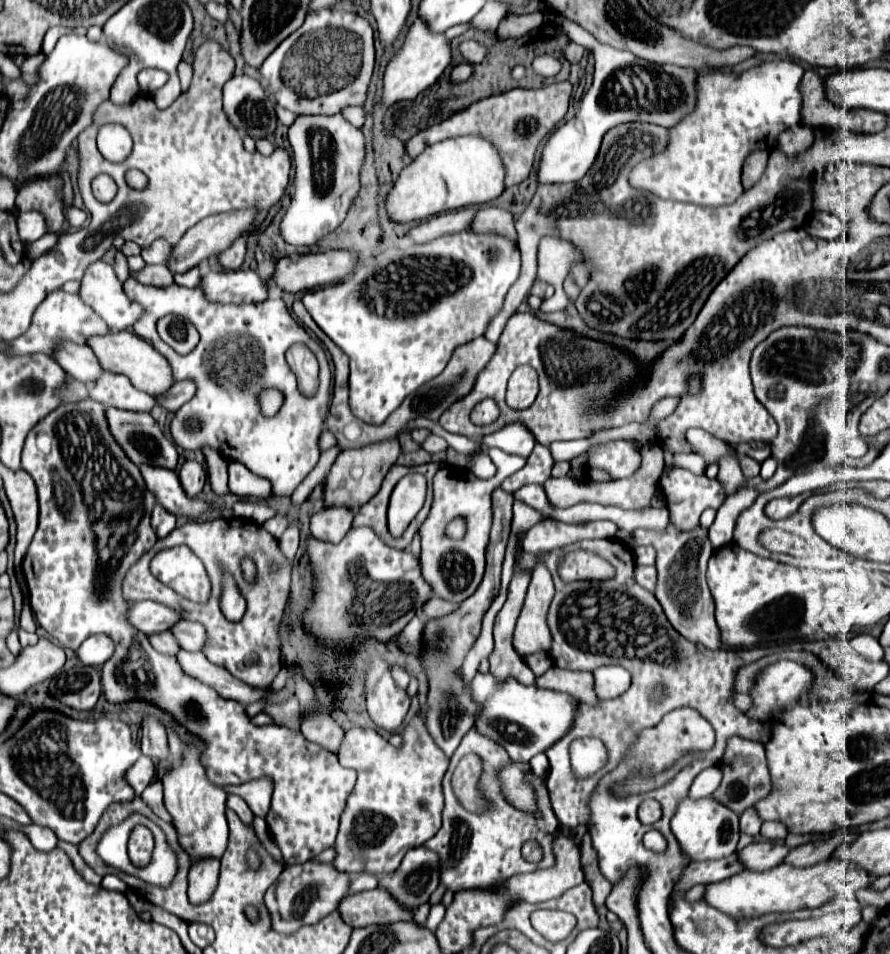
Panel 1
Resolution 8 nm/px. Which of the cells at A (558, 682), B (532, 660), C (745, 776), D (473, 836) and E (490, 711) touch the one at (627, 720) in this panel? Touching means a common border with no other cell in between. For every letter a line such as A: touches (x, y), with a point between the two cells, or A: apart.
A: touches (576, 670)
B: touches (551, 657)
C: touches (742, 738)
D: touches (551, 802)
E: touches (570, 731)

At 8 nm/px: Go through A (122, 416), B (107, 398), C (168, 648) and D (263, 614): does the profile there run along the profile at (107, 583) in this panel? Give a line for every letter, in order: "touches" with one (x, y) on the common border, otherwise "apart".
A: touches (116, 440)
B: touches (97, 401)
C: touches (157, 650)
D: touches (128, 569)

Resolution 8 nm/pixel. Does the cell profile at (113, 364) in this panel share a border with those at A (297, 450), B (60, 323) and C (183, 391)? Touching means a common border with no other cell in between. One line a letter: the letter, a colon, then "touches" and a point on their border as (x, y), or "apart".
A: touches (155, 350)
B: touches (96, 334)
C: touches (163, 391)

